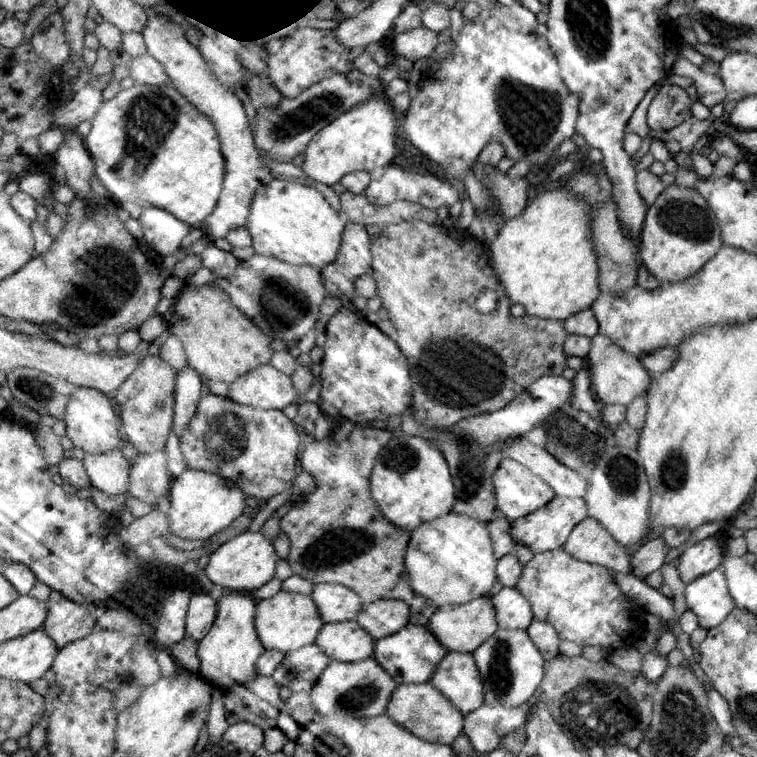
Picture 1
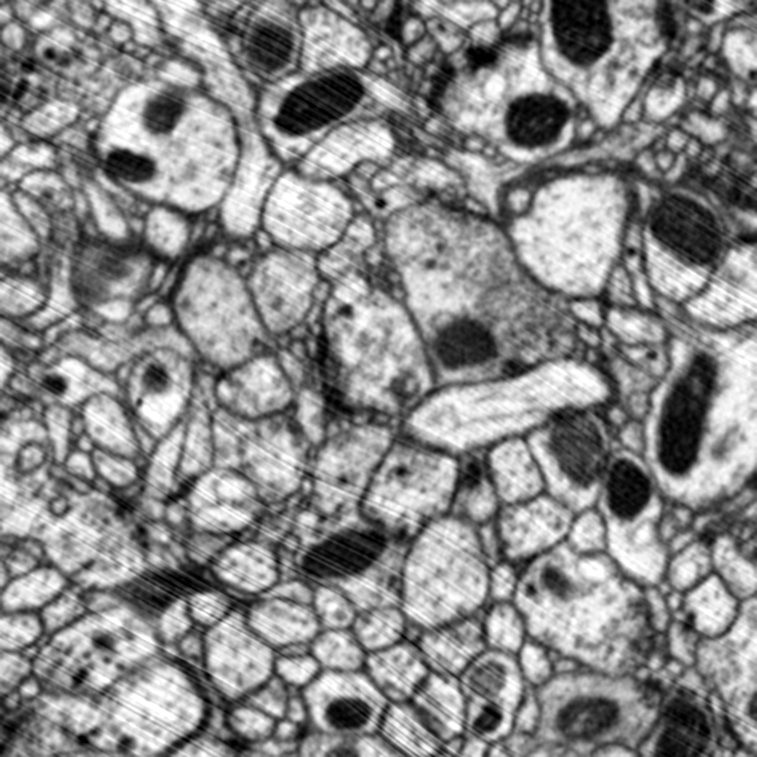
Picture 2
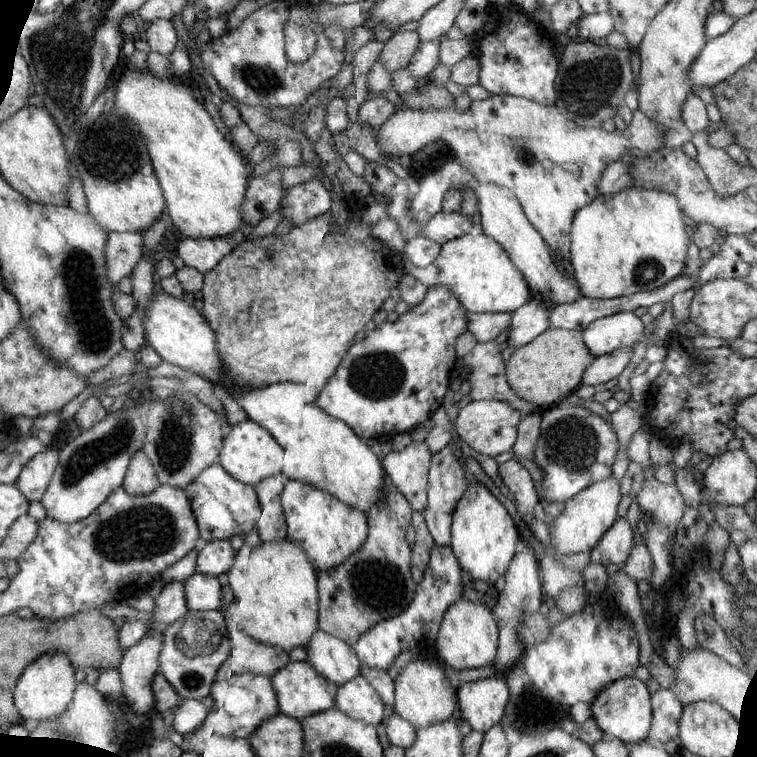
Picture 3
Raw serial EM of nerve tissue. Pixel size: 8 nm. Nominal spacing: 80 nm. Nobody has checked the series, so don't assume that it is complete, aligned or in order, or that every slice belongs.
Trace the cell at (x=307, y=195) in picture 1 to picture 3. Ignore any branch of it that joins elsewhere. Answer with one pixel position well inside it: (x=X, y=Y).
(x=480, y=274)

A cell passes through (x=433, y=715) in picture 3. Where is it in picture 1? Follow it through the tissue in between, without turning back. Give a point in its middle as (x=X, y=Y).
(x=289, y=621)

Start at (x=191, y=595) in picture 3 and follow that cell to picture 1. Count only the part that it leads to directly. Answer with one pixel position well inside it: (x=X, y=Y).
(x=513, y=612)

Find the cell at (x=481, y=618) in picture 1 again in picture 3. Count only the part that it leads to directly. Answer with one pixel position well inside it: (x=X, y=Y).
(x=245, y=656)

